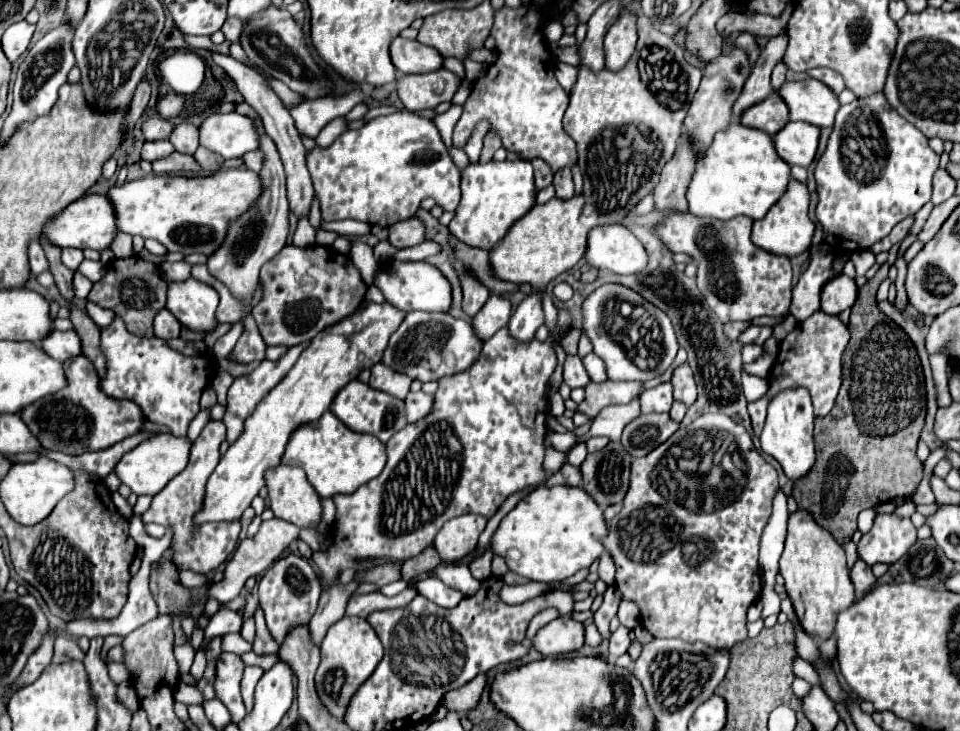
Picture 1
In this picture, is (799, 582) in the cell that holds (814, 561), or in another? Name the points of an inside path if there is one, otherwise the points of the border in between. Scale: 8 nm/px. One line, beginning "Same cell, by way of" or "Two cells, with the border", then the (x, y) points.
Same cell, by way of (803, 569)

